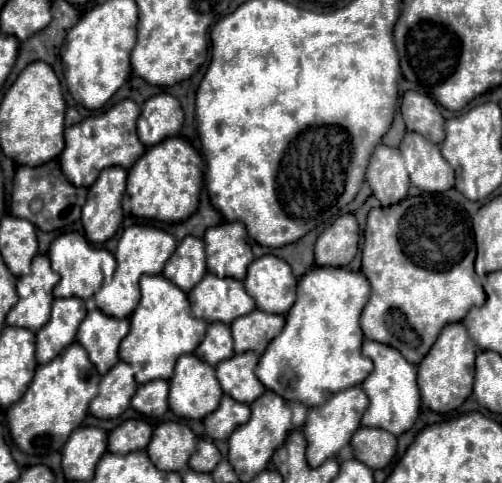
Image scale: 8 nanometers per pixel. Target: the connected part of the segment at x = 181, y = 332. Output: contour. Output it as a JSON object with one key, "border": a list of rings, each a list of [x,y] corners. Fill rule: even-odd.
{"border":[[[142,275],[140,291],[142,299],[130,317],[130,333],[120,343],[118,355],[122,361],[132,365],[138,383],[168,379],[172,377],[172,365],[176,363],[176,357],[194,353],[196,345],[204,339],[208,323],[192,317],[186,293],[172,285],[172,281],[168,281],[164,275]]]}

